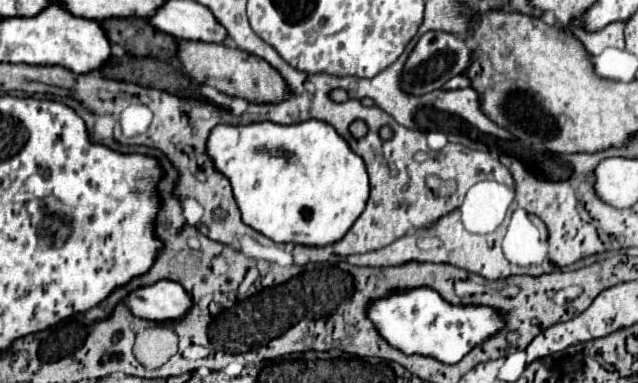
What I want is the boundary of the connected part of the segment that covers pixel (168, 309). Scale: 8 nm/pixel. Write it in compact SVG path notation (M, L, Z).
M161 279L131 291L127 295L127 307L135 317L147 321L175 321L185 317L191 307L191 297L179 283Z

